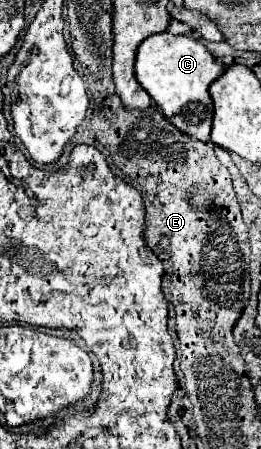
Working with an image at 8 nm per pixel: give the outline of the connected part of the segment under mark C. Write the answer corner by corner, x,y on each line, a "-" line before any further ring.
167,31
157,33
147,37
147,41
143,41
137,49
135,77
139,85
161,107
169,123
199,141
209,141
213,119
213,101
209,97
209,85
223,71
225,65
219,63
201,41
187,35
171,35

